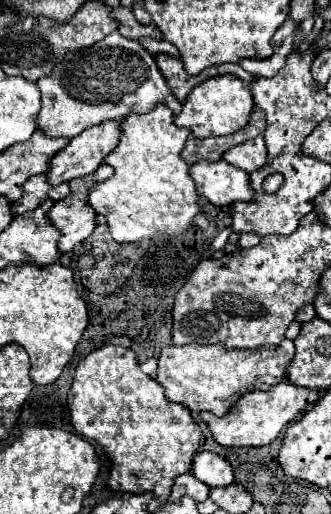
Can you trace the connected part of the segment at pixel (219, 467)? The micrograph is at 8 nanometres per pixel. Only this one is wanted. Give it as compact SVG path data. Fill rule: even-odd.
M198 452L192 460L192 476L206 486L228 486L234 482L234 472L228 460L212 452Z

